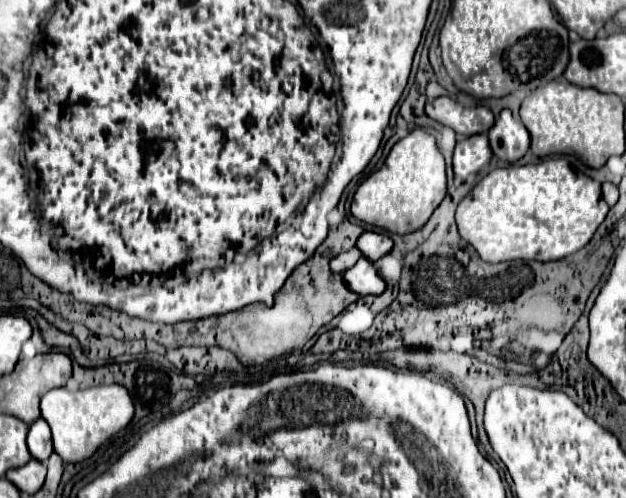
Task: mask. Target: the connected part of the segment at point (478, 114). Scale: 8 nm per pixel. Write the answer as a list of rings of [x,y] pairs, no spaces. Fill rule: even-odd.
[[[448,96],[428,100],[426,114],[462,136],[486,134],[494,124],[494,114],[488,106],[462,106],[458,100]]]

